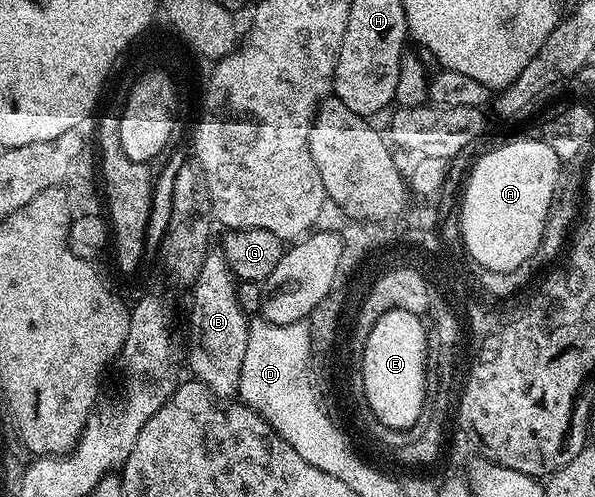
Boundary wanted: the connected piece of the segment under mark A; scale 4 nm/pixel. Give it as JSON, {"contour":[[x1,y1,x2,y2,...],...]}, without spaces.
{"contour":[[526,137,515,139,512,143,503,143,500,147,485,152,483,156,480,154,474,160,461,191,463,204,459,207,459,231,463,234,462,246,465,248,466,258,479,262,485,269,505,272,534,260,541,245,560,170,561,160,548,144]]}

